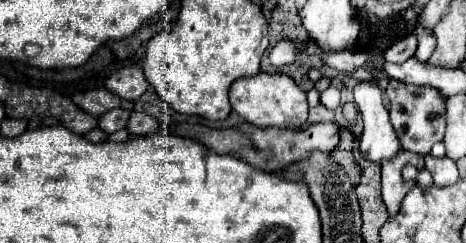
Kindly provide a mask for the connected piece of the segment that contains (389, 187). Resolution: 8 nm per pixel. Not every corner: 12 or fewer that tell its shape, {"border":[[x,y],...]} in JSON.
{"border":[[399,151],[381,161],[383,201],[389,215],[397,209],[413,179],[403,169],[423,169],[423,157]]}

